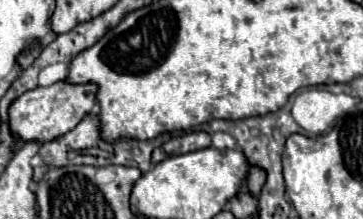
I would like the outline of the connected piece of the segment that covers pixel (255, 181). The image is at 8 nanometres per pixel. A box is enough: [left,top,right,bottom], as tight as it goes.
[245,165,265,197]

